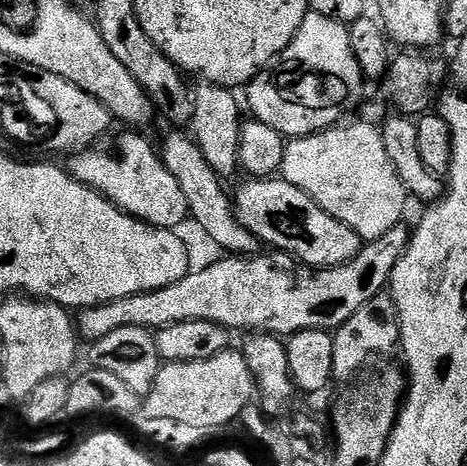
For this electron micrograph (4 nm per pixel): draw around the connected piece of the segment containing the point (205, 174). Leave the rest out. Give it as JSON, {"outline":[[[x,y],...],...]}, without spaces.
{"outline":[[[174,129],[171,135],[163,137],[160,156],[164,166],[176,177],[176,182],[180,185],[185,200],[188,201],[189,216],[205,228],[205,232],[216,241],[222,253],[229,253],[234,257],[249,257],[255,254],[259,250],[260,241],[234,214],[231,196],[228,191],[226,195],[225,189],[222,188],[223,180],[212,169],[212,165],[204,161],[204,153],[200,153],[198,144],[193,138],[189,134],[181,135],[178,131],[181,130]]]}

